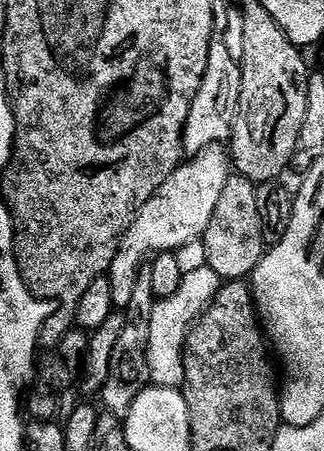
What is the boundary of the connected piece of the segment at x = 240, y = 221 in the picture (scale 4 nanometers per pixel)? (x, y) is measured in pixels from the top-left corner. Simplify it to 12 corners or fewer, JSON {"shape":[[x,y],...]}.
{"shape":[[229,176],[205,230],[204,266],[252,276],[265,255],[257,187]]}

